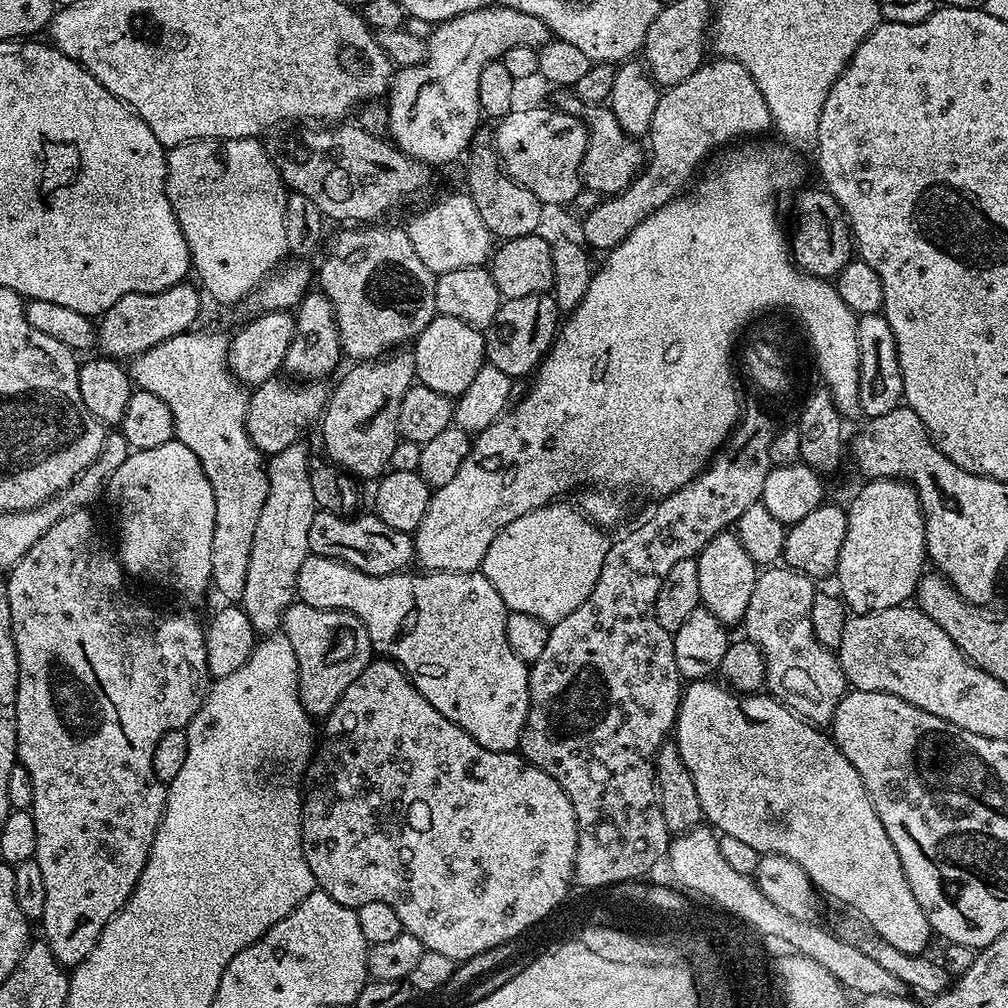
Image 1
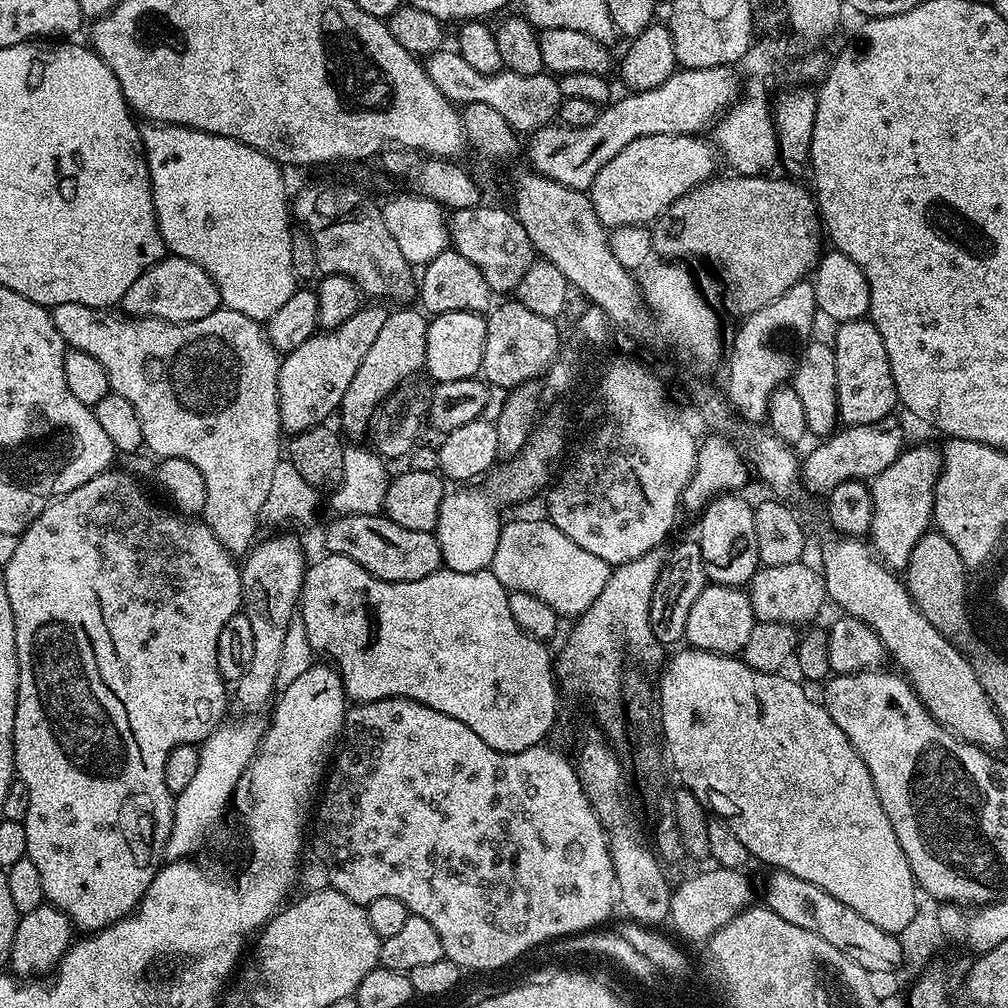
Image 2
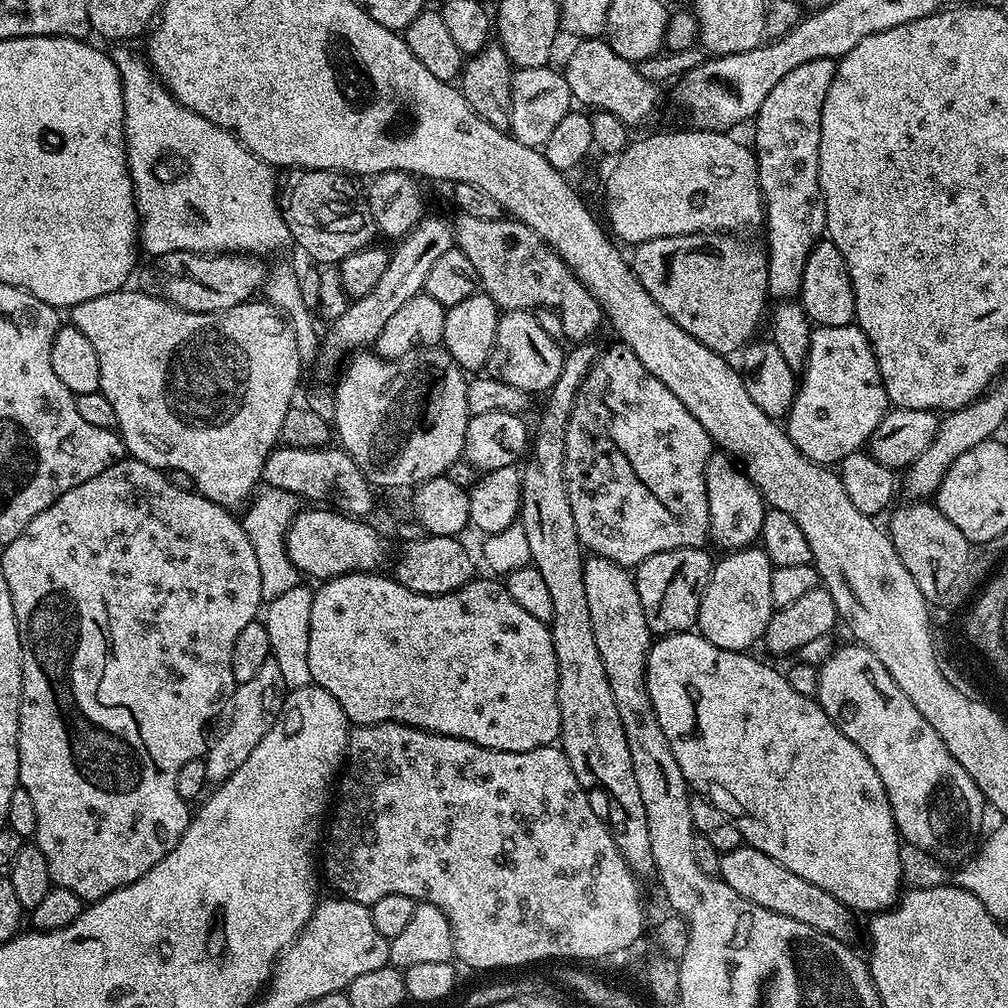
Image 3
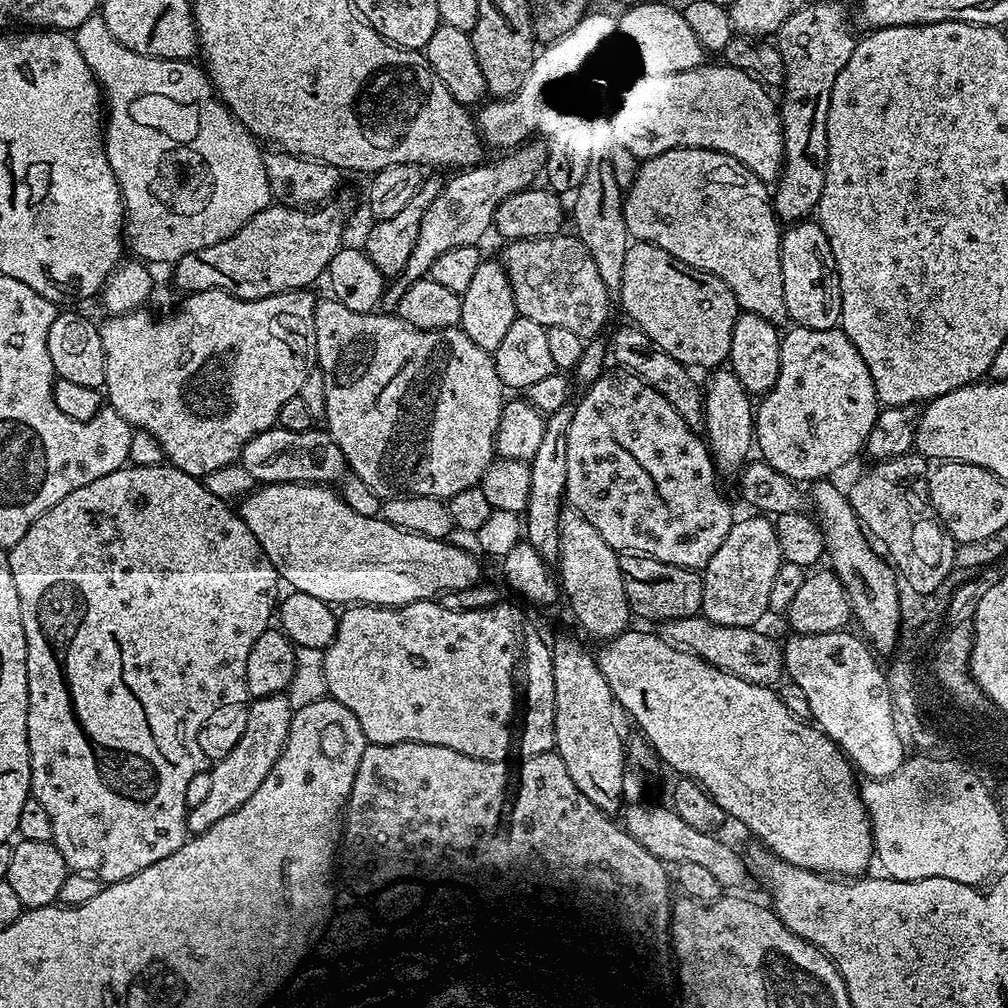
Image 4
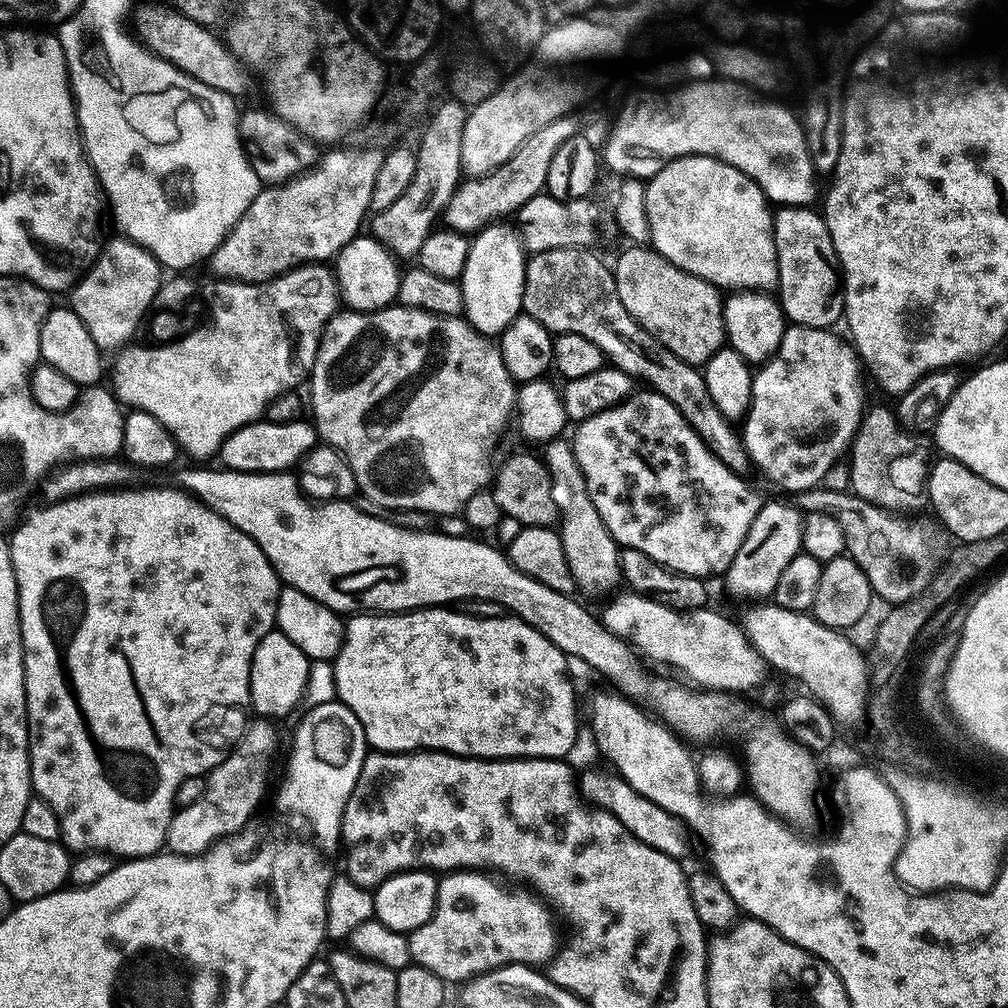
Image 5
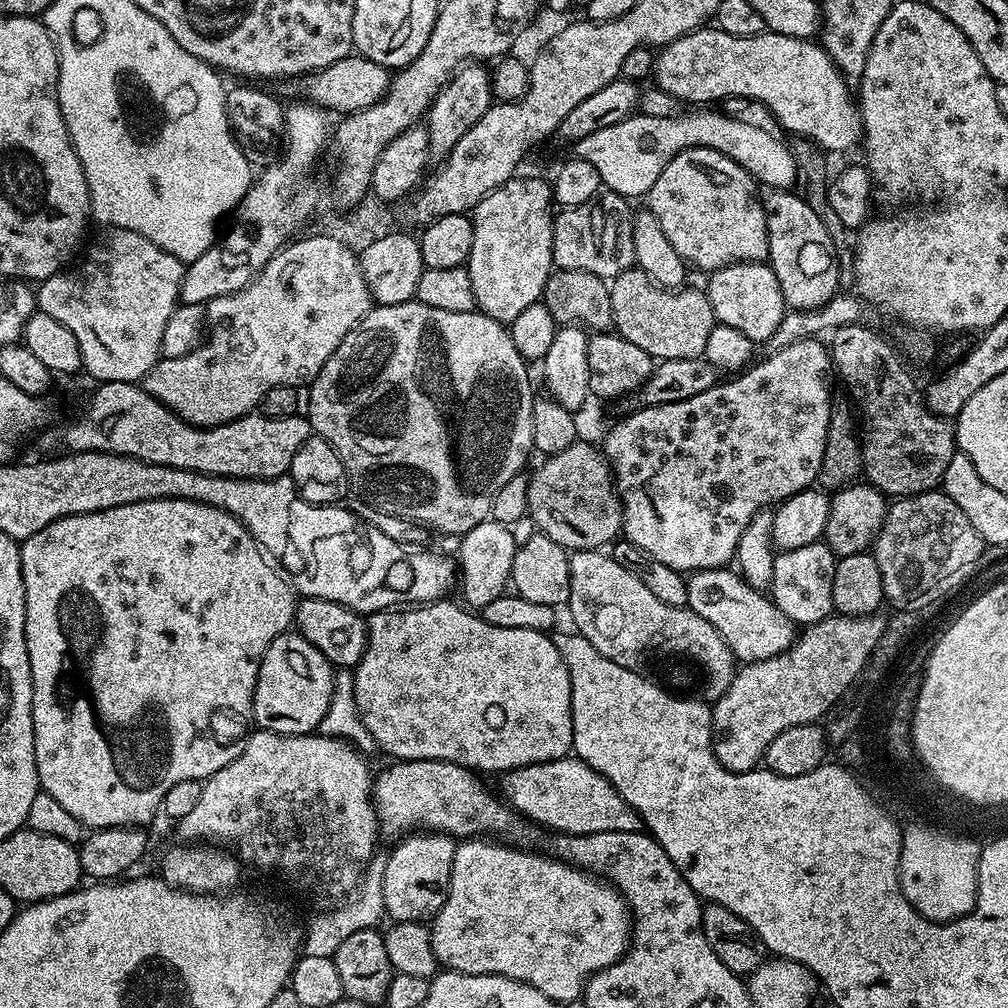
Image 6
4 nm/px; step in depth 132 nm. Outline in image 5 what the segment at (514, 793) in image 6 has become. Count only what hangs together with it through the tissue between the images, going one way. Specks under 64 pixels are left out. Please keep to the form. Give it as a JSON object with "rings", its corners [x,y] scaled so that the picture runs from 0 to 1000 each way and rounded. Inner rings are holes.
{"rings":[[[602,765],[574,767],[573,783],[576,791],[586,801],[613,812],[613,815],[617,815],[617,819],[621,819],[629,831],[641,835],[641,839],[649,839],[649,843],[657,843],[657,847],[662,849],[679,851],[683,845],[683,833],[685,834],[685,827],[679,817],[671,810],[657,804],[657,800],[645,796],[645,792],[630,786],[610,765]]]}

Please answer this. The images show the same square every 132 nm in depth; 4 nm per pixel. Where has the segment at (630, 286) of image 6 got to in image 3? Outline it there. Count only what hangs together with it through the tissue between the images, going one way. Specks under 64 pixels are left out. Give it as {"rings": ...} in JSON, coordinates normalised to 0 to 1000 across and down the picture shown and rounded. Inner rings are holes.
{"rings":[[[689,230],[642,238],[630,243],[628,250],[627,268],[641,284],[641,292],[696,343],[722,355],[749,334],[754,316],[760,313],[758,301],[764,298],[762,254],[757,245],[749,246],[730,232]]]}

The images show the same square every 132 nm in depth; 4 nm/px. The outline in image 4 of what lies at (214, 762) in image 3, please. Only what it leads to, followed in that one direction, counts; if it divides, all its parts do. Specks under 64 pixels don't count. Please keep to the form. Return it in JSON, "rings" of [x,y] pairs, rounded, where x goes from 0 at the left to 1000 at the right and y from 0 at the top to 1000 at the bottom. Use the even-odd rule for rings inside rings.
{"rings":[[[285,689],[255,690],[246,698],[244,708],[244,724],[240,724],[240,732],[228,744],[228,748],[213,755],[208,763],[208,784],[204,784],[204,796],[187,804],[187,824],[193,827],[203,825],[212,815],[216,815],[236,802],[256,780],[260,772],[268,766],[282,736],[286,731],[290,715],[291,699]]]}

